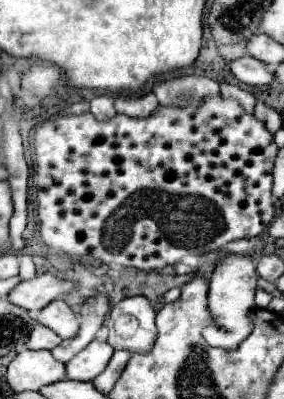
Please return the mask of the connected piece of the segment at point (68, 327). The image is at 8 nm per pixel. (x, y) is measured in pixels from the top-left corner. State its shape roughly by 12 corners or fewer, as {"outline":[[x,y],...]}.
{"outline":[[61,299],[35,315],[61,339],[73,337],[79,319]]}

